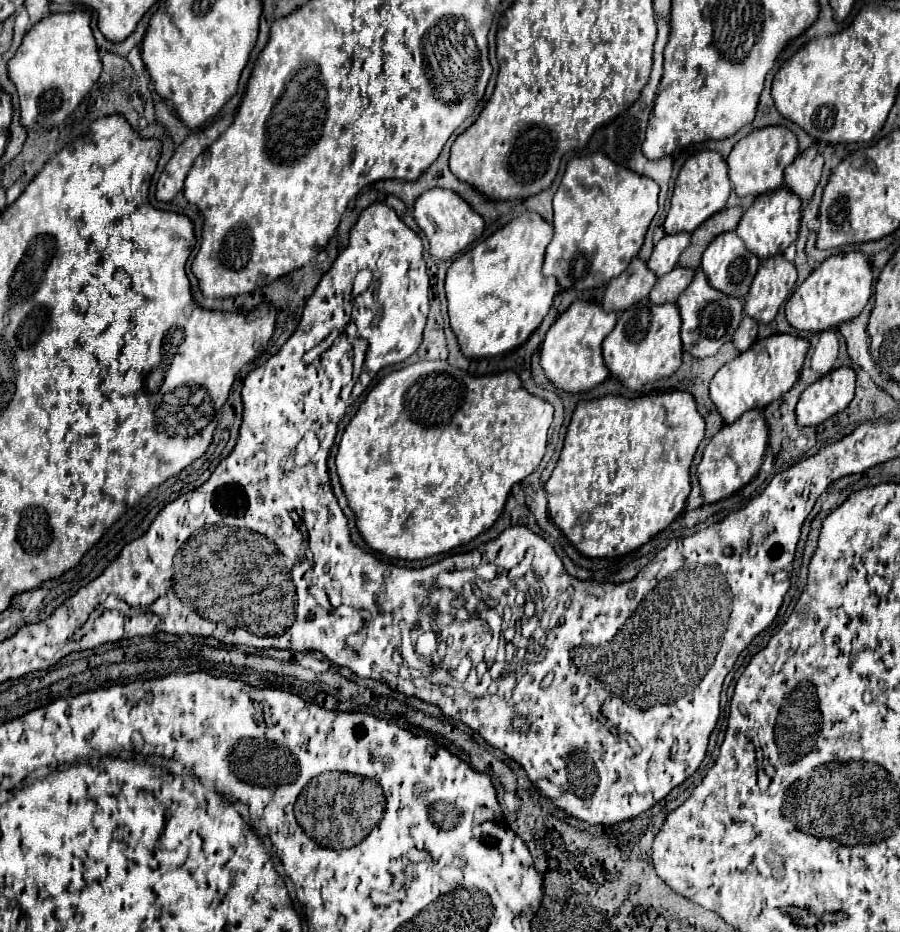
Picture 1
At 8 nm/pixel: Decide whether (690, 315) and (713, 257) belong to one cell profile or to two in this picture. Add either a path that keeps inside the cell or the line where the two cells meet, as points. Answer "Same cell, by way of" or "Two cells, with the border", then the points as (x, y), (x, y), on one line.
Two cells, with the border (700, 268), (705, 272), (708, 282), (717, 291), (720, 291), (725, 295), (738, 297), (739, 299), (744, 300)

